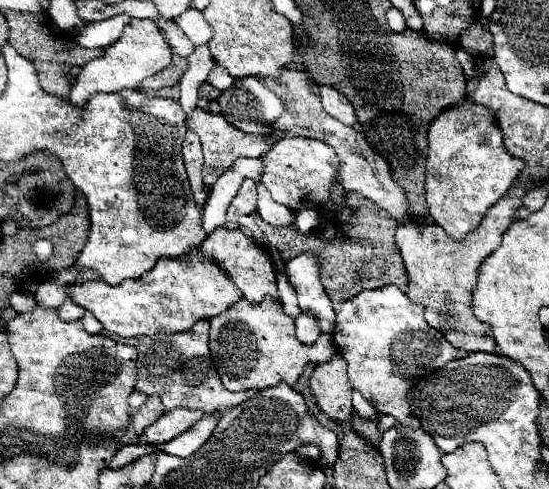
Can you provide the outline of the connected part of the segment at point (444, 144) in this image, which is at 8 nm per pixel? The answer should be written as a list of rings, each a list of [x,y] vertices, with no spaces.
[[[456,47],[456,57],[466,77],[466,97],[458,107],[442,111],[428,127],[428,169],[426,169],[426,205],[436,225],[446,229],[454,239],[464,239],[474,231],[486,211],[511,187],[524,168],[524,162],[513,157],[504,147],[502,131],[496,121],[496,113],[472,101],[478,85],[476,59],[462,47]]]

